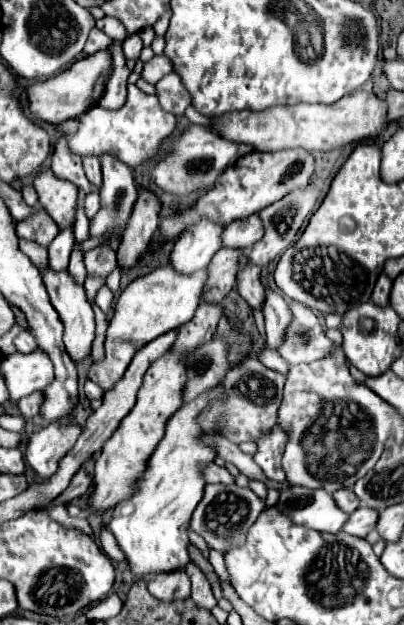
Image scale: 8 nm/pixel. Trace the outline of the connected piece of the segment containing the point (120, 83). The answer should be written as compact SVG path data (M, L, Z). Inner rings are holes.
M114 41L114 45L110 45L108 51L112 55L112 73L106 85L106 93L100 99L100 105L106 109L120 109L126 101L126 81L128 81L130 69L126 67L122 41Z

